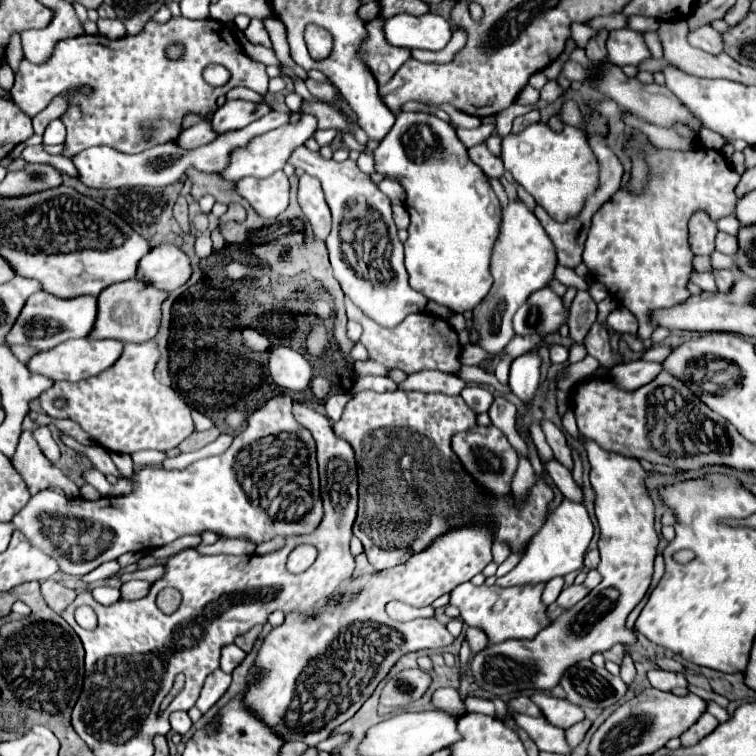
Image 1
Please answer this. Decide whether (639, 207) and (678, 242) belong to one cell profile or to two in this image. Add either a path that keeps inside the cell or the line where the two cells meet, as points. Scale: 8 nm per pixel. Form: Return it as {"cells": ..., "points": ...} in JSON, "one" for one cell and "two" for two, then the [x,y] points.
{"cells":"one","points":[[661,225]]}

